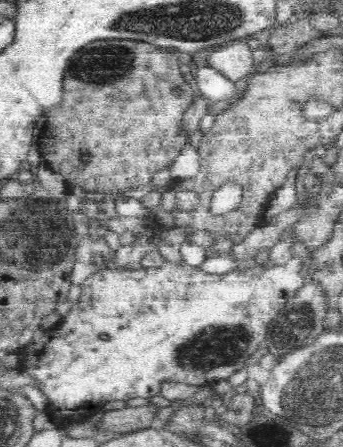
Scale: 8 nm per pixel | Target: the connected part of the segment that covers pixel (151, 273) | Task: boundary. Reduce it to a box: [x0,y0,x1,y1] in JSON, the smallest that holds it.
[18,258,307,429]

